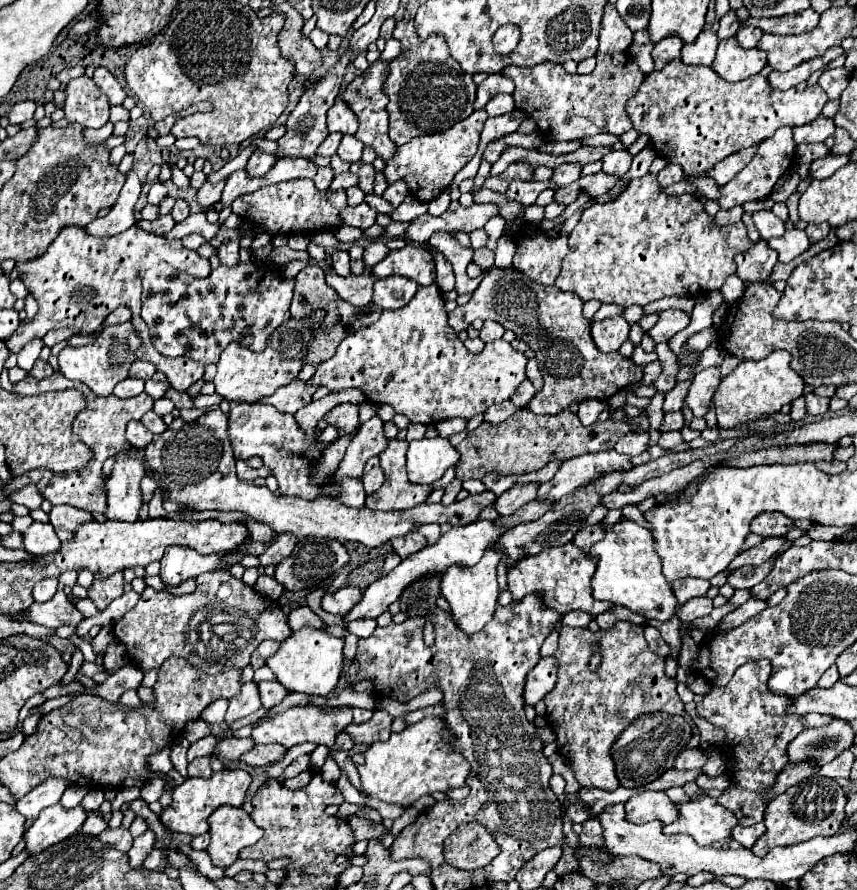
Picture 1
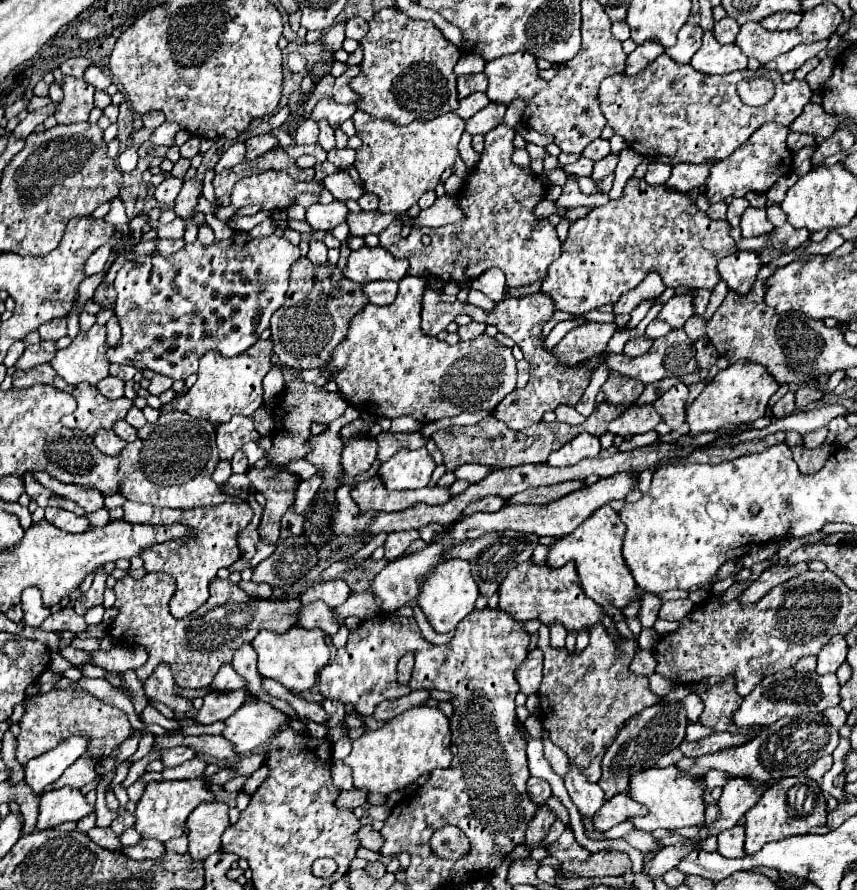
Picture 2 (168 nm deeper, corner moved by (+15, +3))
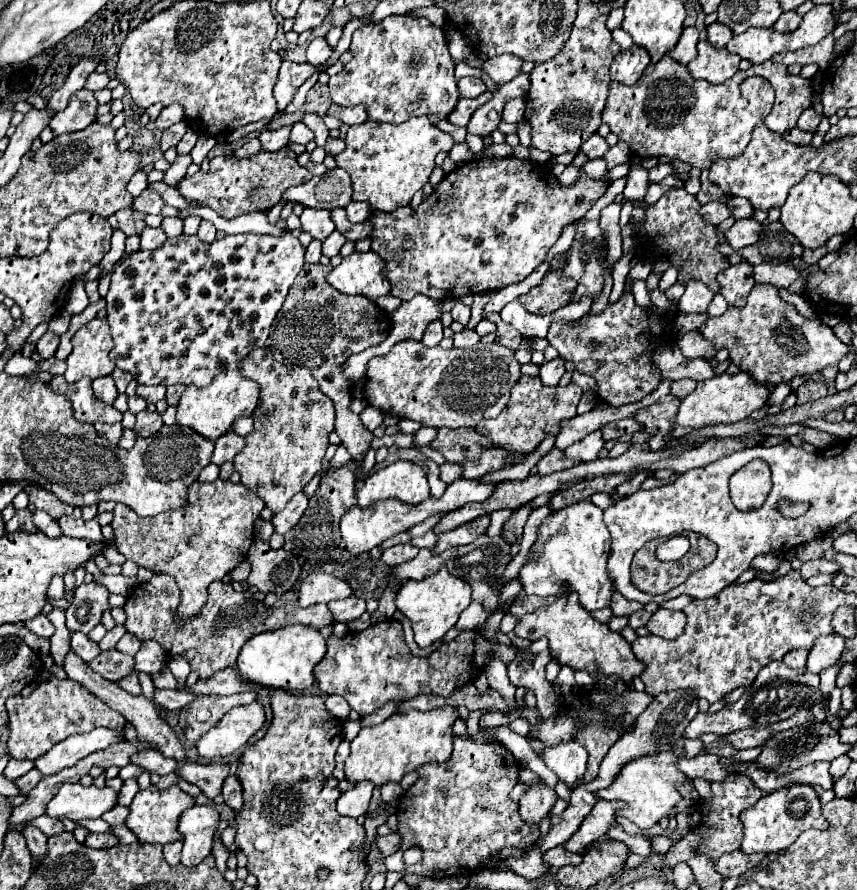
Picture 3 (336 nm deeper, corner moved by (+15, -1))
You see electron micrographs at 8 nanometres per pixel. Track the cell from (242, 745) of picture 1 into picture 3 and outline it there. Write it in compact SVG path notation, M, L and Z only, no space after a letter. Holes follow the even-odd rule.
M158 750L138 752L138 754L132 758L132 764L138 764L138 766L142 766L144 770L148 770L148 772L152 772L152 774L158 774L158 776L166 776L166 774L170 774L170 772L176 772L176 768L178 768L178 760L166 758L166 756L160 754Z

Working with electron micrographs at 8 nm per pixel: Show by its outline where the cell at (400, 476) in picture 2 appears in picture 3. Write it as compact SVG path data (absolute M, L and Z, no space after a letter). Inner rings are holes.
M396 460L386 468L380 468L378 472L370 474L362 482L362 488L356 492L360 506L370 506L376 500L388 500L388 498L418 504L428 496L430 486L424 468L408 460Z

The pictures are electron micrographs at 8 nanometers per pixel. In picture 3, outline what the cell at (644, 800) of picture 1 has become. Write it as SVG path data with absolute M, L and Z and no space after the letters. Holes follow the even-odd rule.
M598 800L592 808L592 812L584 818L582 826L578 828L578 832L564 842L564 848L568 848L570 852L582 852L588 844L592 844L594 840L602 838L616 822L616 812L622 808L624 804L614 802L614 800Z

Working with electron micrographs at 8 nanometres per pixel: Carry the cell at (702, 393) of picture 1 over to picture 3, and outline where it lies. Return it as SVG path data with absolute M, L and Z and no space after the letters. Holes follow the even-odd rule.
M674 394L662 396L656 404L642 408L640 412L636 412L636 420L640 420L640 424L644 424L644 428L650 434L670 434L674 430L674 418L680 406L680 398L676 398Z

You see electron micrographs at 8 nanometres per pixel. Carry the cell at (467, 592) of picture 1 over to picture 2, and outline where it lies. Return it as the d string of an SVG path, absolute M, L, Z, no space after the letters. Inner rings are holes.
M446 560L442 564L438 564L436 570L428 572L428 576L424 576L420 580L420 594L418 594L418 606L424 612L426 620L430 622L430 626L438 632L450 632L458 626L458 622L462 618L466 618L472 610L474 610L474 602L478 598L478 586L470 574L468 562L466 560Z

